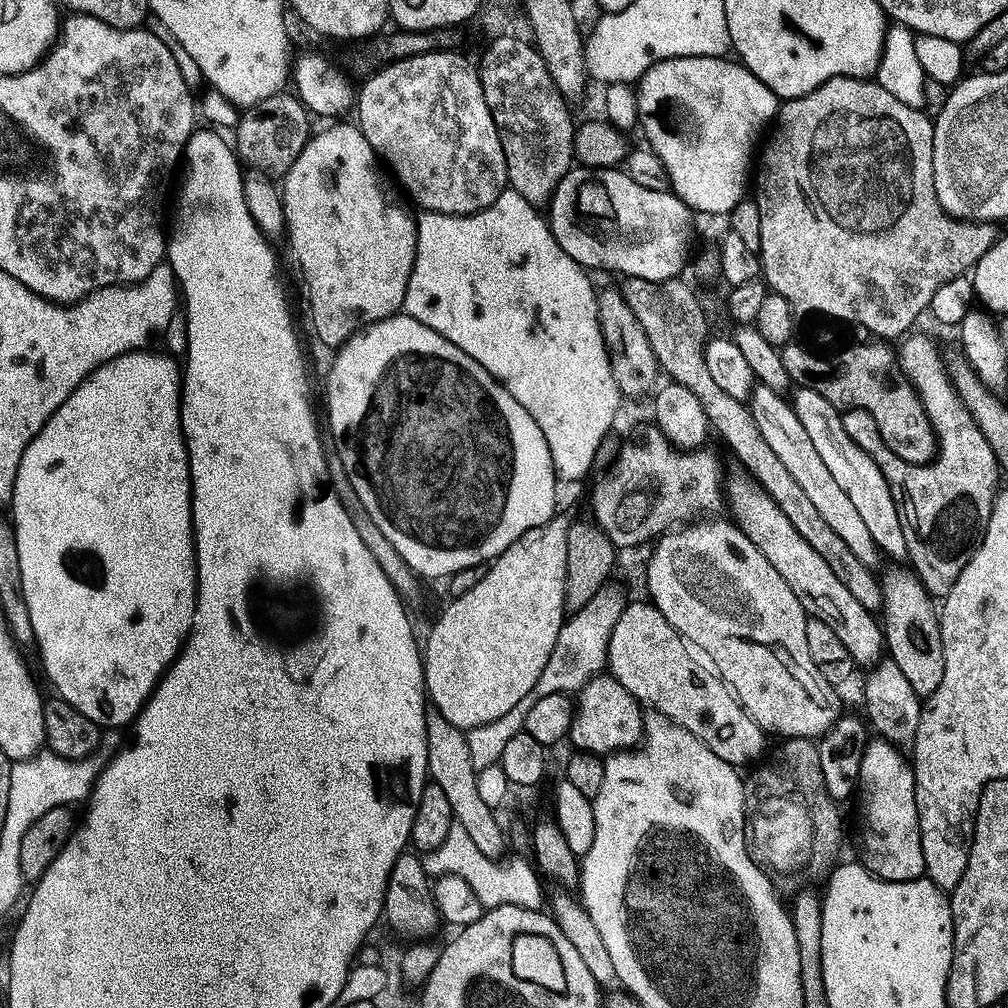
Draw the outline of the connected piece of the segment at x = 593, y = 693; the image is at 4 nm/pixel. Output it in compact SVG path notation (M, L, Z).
M599 674L594 676L583 688L580 689L574 700L574 711L572 714L572 725L567 734L567 739L572 740L572 748L577 752L593 752L595 756L607 758L614 752L631 750L643 741L644 718L640 701L635 700L611 674Z

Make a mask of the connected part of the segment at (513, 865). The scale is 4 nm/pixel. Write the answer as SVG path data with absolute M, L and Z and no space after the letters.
M453 821L446 839L438 849L423 852L419 855L422 868L430 878L453 875L462 878L463 881L474 890L475 897L482 903L486 910L498 906L513 903L513 900L524 898L525 907L538 910L542 902L542 885L539 873L533 863L522 859L521 855L513 855L514 858L503 862L490 860L478 849L470 834L462 825Z

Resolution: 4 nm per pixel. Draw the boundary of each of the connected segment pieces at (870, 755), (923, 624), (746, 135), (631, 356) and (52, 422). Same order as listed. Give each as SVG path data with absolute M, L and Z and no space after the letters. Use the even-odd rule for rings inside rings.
M869 739L862 754L859 787L864 788L864 857L862 863L879 880L906 882L925 875L918 826L916 783L912 766L897 745L889 740Z
M892 566L882 576L884 607L882 627L887 655L902 670L902 678L910 682L914 694L927 698L938 690L944 669L944 643L940 629L940 613L933 597L928 595L924 583L908 566ZM933 604L933 605L932 605Z
M675 56L669 60L660 60L657 64L645 70L643 76L640 77L634 88L637 100L637 114L639 116L639 131L644 131L644 136L648 139L648 142L646 142L647 147L661 160L662 166L665 167L671 191L675 192L677 198L696 214L709 212L712 216L721 215L720 217L723 217L732 211L736 203L745 199L746 192L744 192L744 183L746 183L747 180L749 183L750 180L750 165L754 160L754 149L757 147L762 133L773 123L778 111L778 97L776 97L752 71L745 68L743 64L737 62L735 59L732 59L733 61L728 59L729 58L725 58L724 56Z
M619 287L600 288L596 297L598 318L600 319L600 333L604 344L608 347L608 361L614 374L614 382L618 386L621 397L644 396L657 387L656 372L658 376L658 365L656 355L642 330L638 326L638 318L626 306L626 298Z
M153 350L127 352L101 368L96 368L87 380L50 414L35 438L26 446L14 482L10 501L10 523L16 529L18 566L22 566L22 594L26 594L26 610L30 610L30 626L34 626L35 647L44 659L44 672L56 687L55 695L74 706L101 729L123 729L131 725L144 709L161 676L180 654L192 631L196 609L196 542L192 539L192 479L188 469L188 451L180 425L180 390L182 368L168 356Z

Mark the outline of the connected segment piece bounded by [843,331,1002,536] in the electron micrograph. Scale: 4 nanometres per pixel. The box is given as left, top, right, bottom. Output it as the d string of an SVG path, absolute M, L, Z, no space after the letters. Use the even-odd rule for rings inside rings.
M915 332L899 341L898 363L900 371L912 381L912 387L920 395L928 420L936 431L938 451L934 459L926 464L908 464L886 445L876 444L876 440L872 440L872 432L868 432L868 424L864 424L862 410L845 411L843 419L850 438L875 458L892 488L900 488L896 496L904 496L901 508L908 508L908 516L916 516L916 524L920 524L916 532L920 532L920 536L928 536L924 516L992 516L992 504L998 491L996 479L1002 468L978 422L974 422L970 410L957 394L945 357L940 357L939 346L930 337Z

